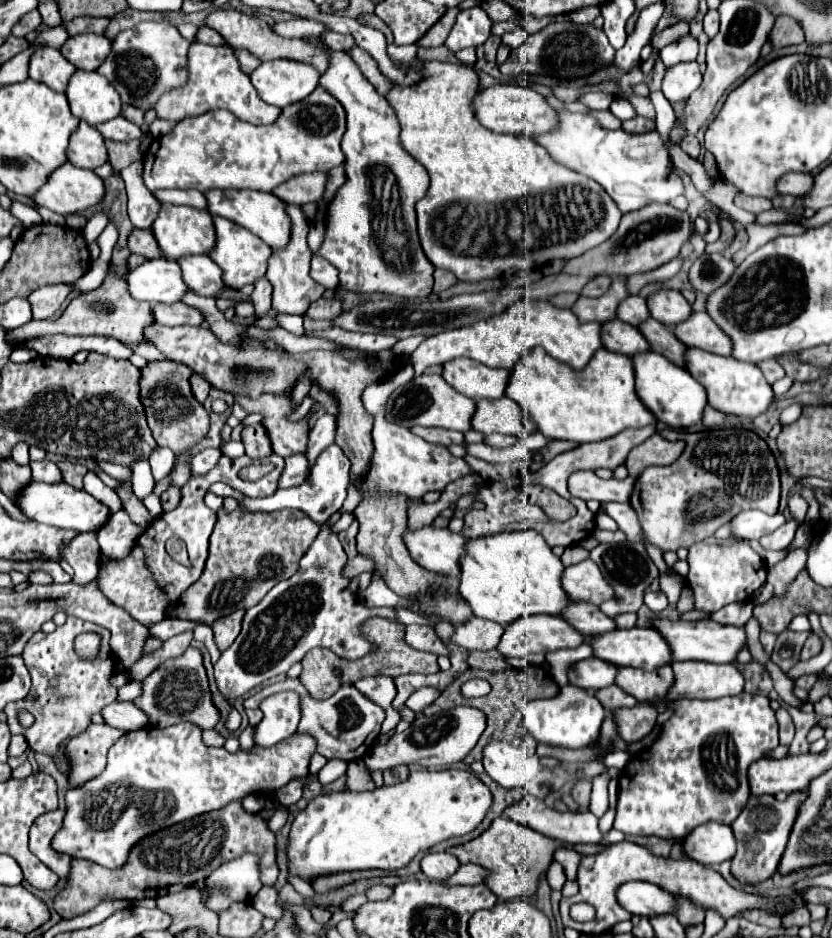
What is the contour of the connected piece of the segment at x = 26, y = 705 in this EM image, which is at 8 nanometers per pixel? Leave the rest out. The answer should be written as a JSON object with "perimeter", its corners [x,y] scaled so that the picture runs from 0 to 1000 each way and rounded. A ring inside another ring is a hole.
{"perimeter":[[[81,657],[81,663],[76,667],[69,667],[69,672],[61,676],[42,674],[40,680],[35,680],[35,687],[30,687],[30,693],[25,697],[40,725],[37,738],[28,746],[13,748],[6,753],[13,783],[28,783],[35,797],[40,802],[56,804],[66,812],[69,821],[81,829],[85,823],[85,810],[81,806],[81,795],[76,795],[78,789],[85,789],[100,783],[109,774],[109,763],[119,761],[129,751],[141,746],[141,733],[133,729],[133,721],[141,716],[141,699],[133,693],[126,695],[126,684],[131,682],[131,678],[133,674],[129,670],[95,661],[90,657]],[[95,674],[121,676],[124,691],[117,704],[100,706],[90,699],[88,680]],[[25,757],[37,759],[42,765],[42,770],[35,776],[30,776],[23,770]]]}

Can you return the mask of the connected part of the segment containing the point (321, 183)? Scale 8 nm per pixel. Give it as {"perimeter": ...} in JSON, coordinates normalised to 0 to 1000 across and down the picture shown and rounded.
{"perimeter":[[[393,183],[359,186],[340,194],[338,198],[333,198],[328,207],[343,213],[345,217],[357,217],[357,220],[369,217],[369,215],[381,215],[383,211],[388,211],[393,203],[393,192],[395,192]]]}

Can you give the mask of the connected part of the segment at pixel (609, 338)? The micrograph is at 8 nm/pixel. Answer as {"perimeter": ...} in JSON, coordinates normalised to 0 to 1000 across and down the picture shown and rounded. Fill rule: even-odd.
{"perimeter":[[[734,341],[732,345],[725,345],[722,358],[725,358],[722,365],[730,373],[744,375],[751,380],[763,380],[763,377],[782,373],[775,358],[770,358],[770,354],[763,348],[751,345],[746,341]]]}

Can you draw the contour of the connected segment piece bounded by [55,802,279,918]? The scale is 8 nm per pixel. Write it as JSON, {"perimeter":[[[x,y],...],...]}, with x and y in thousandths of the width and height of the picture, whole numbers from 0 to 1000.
{"perimeter":[[[280,855],[273,857],[270,861],[227,872],[218,878],[210,878],[206,883],[196,883],[191,887],[184,887],[174,893],[169,893],[155,908],[150,923],[145,925],[124,925],[117,919],[109,917],[90,917],[85,921],[85,936],[83,936],[83,945],[66,957],[66,970],[76,977],[76,979],[88,979],[93,974],[107,972],[112,970],[117,964],[121,964],[124,959],[133,959],[133,957],[143,957],[143,959],[172,959],[172,957],[194,957],[198,953],[208,953],[208,951],[218,951],[227,945],[232,945],[237,938],[249,936],[258,925],[263,925],[266,921],[282,917],[292,910],[306,910],[311,913],[311,930],[314,930],[314,940],[319,945],[328,945],[333,934],[335,934],[335,925],[331,921],[331,889],[323,887],[321,883],[321,874],[311,868],[297,868],[290,861],[290,855]]]}

